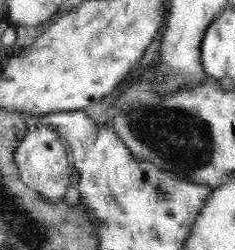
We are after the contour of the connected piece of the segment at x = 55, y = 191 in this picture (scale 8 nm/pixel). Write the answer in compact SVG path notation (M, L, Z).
M28 121L28 131L26 132L23 140L19 143L16 153L16 165L18 166L21 180L33 190L41 194L41 197L46 202L57 203L65 197L65 190L70 185L69 178L73 176L74 158L65 138L61 137L59 133L49 125Z

